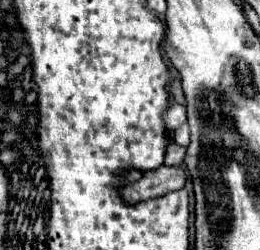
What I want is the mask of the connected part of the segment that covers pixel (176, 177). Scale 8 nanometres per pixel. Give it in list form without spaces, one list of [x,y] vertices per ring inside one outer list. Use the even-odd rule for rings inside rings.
[[[159,166],[143,172],[143,178],[121,188],[121,198],[127,204],[137,204],[155,196],[163,196],[185,186],[185,170],[179,166]]]

